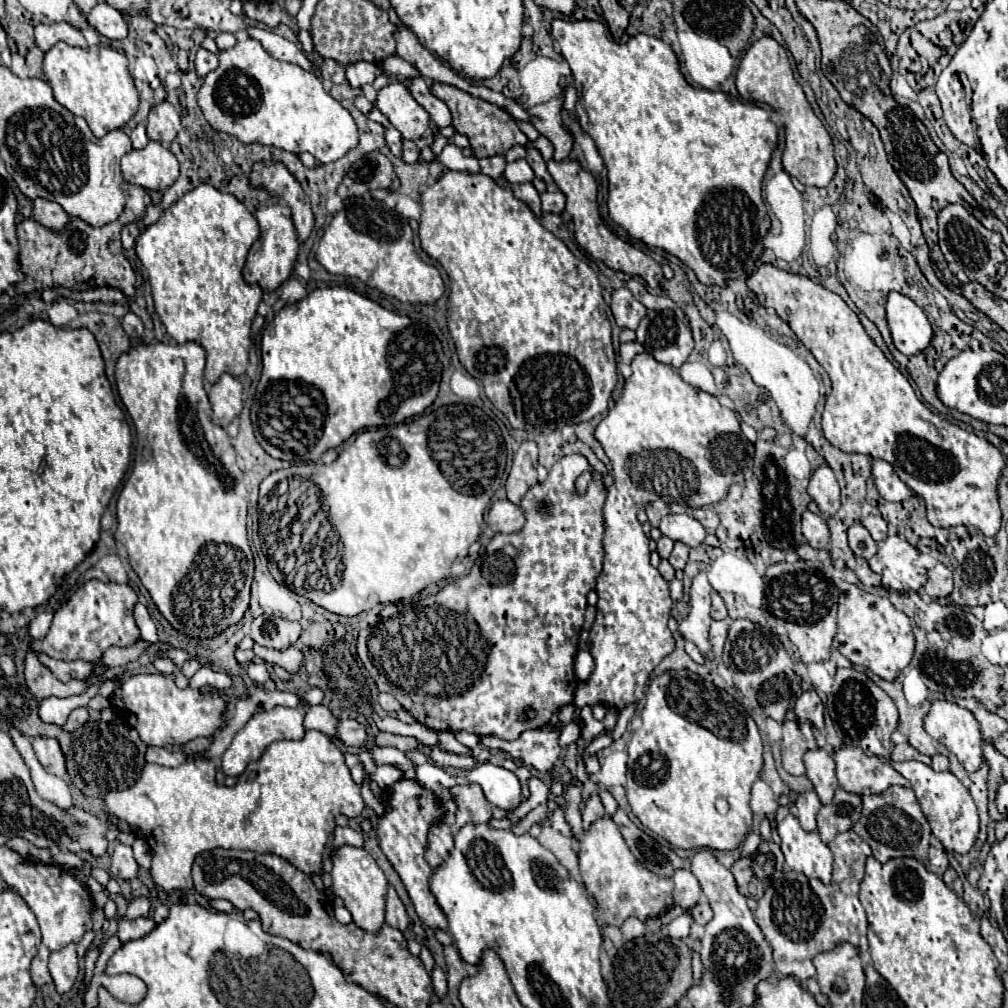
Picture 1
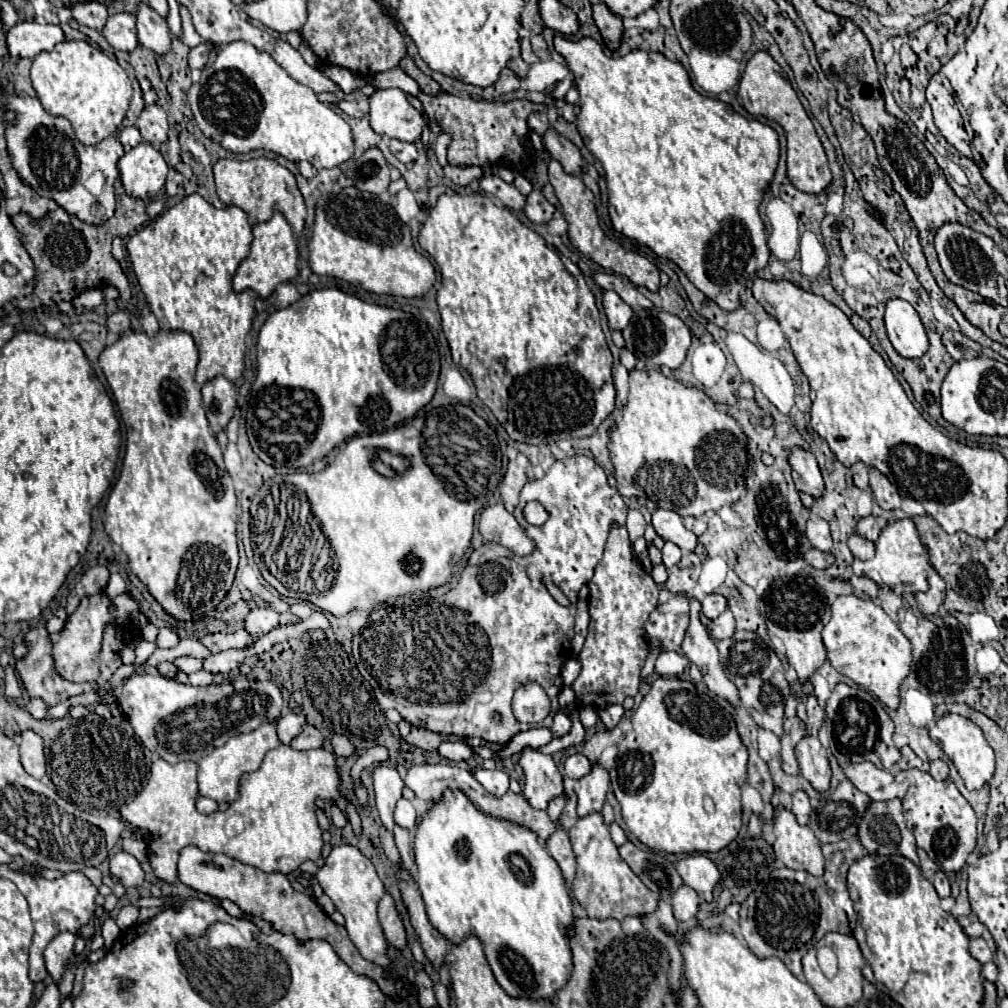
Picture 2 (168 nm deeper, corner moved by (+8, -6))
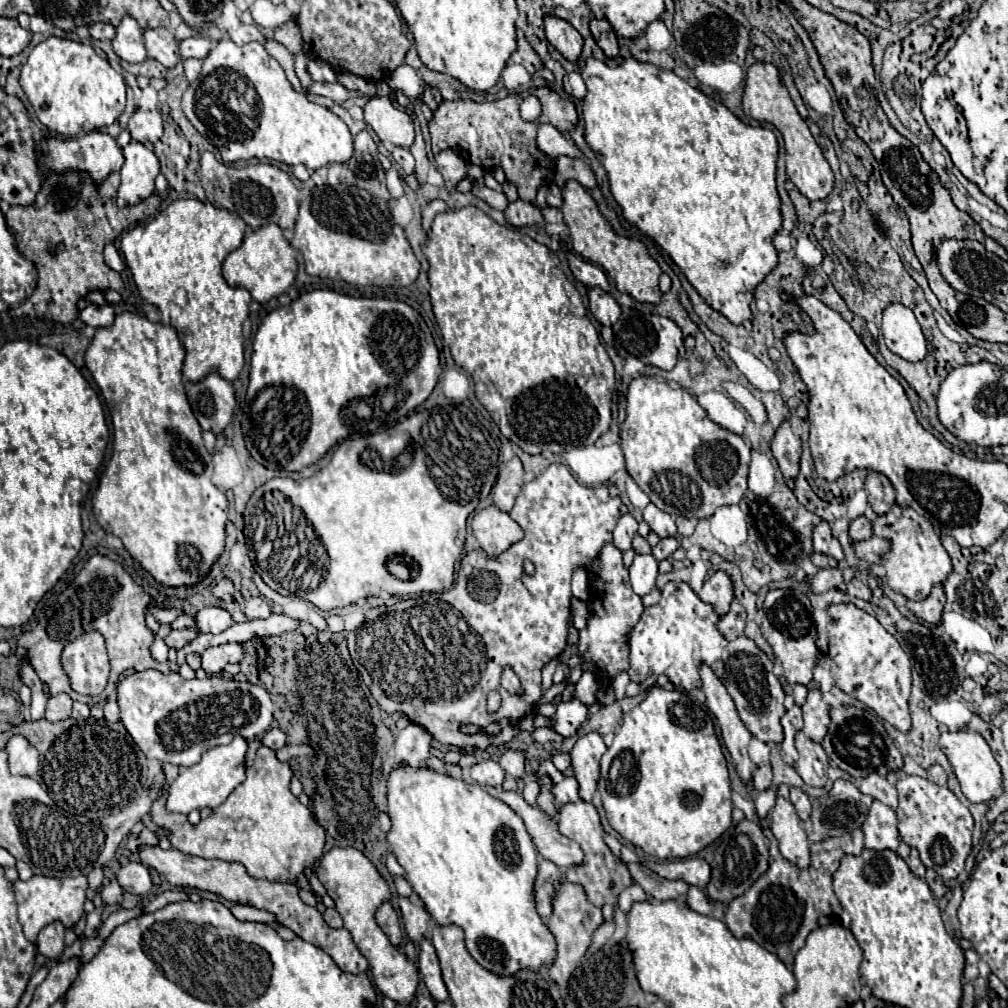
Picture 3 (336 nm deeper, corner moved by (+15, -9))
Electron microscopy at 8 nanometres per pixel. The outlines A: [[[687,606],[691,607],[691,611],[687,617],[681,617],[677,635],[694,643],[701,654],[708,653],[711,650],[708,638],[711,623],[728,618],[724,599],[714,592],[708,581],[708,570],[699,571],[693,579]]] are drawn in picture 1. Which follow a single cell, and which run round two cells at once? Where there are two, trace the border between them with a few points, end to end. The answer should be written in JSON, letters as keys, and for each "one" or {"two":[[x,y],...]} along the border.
{"A":{"two":[[714,592],[711,595],[711,608],[709,611],[709,614],[714,619]]}}

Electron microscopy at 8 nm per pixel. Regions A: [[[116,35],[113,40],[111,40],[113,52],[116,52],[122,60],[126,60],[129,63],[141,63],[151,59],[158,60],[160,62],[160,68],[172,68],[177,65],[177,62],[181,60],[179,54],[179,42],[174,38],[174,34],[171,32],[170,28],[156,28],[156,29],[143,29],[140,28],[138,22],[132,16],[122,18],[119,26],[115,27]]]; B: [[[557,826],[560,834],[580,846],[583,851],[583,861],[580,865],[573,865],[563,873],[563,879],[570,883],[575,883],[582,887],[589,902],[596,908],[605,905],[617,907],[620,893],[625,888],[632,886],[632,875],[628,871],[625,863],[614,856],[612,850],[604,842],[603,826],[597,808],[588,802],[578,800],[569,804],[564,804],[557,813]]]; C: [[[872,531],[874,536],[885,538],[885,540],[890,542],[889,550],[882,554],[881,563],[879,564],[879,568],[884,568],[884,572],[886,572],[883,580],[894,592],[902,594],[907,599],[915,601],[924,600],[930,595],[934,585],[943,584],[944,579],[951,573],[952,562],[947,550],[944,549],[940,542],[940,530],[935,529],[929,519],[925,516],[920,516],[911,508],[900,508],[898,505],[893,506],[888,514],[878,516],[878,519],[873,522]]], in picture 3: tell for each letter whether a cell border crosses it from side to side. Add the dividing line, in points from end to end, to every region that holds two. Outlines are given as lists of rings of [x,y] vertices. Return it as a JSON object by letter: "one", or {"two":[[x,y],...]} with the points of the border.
{"A":{"two":[[143,29],[142,41],[147,57]]},"B":"one","C":"one"}

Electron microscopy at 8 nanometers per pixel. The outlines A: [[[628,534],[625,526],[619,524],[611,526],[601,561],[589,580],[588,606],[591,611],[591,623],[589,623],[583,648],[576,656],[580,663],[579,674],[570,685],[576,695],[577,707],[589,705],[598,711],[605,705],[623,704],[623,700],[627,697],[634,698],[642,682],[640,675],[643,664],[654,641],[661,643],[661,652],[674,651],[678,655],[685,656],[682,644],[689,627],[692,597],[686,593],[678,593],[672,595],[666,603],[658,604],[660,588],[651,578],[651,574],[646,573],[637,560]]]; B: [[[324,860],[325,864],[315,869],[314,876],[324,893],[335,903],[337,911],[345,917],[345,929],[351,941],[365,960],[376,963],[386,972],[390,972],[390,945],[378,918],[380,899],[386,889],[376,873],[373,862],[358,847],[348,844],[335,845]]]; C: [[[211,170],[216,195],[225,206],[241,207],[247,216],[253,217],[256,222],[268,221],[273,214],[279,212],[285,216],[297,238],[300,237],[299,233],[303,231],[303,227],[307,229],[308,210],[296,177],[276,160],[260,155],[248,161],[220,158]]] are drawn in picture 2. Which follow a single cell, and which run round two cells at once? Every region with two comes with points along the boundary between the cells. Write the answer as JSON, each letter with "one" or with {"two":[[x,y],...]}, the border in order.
{"A":{"two":[[658,604],[642,624],[641,637],[648,649]]},"B":"one","C":"one"}

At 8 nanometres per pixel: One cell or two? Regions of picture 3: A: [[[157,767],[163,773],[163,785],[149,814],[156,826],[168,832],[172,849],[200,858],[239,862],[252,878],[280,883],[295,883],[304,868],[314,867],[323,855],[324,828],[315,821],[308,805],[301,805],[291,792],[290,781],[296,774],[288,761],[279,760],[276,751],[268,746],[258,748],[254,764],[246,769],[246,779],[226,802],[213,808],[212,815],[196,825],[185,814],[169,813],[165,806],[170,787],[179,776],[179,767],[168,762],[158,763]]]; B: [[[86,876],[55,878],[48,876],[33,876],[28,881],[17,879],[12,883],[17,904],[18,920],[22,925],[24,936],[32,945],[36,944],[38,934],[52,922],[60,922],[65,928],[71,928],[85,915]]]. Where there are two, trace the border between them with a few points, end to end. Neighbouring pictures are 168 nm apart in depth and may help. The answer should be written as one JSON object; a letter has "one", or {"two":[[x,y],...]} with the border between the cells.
{"A":"one","B":"one"}

